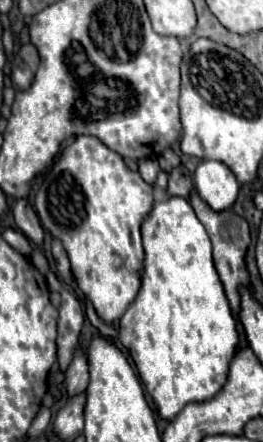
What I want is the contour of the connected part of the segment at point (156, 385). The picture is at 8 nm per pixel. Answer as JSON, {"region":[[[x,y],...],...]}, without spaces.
{"region":[[[169,197],[165,201],[157,201],[149,217],[143,221],[141,233],[145,247],[143,285],[137,299],[121,317],[119,339],[129,349],[143,385],[157,405],[159,417],[163,421],[171,421],[187,403],[207,401],[215,395],[215,391],[223,389],[223,383],[227,383],[227,367],[239,345],[239,331],[213,265],[209,235],[187,199]]]}

